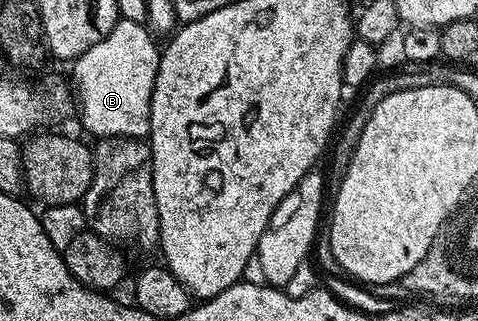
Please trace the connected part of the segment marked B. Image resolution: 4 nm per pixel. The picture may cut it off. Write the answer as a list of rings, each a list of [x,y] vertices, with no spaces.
[[[121,18],[109,36],[74,59],[73,88],[77,118],[79,114],[84,128],[92,134],[92,139],[146,139],[150,135],[152,92],[155,90],[161,57],[160,47],[158,44],[156,46],[154,40],[154,35],[145,24]]]

